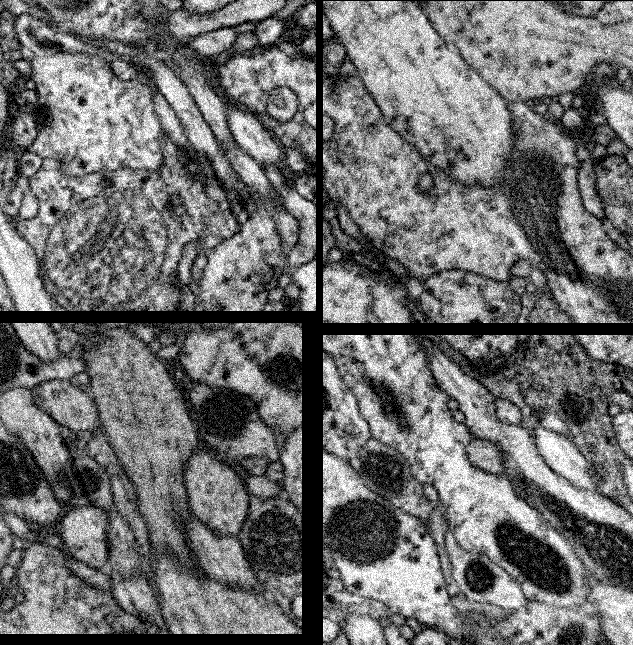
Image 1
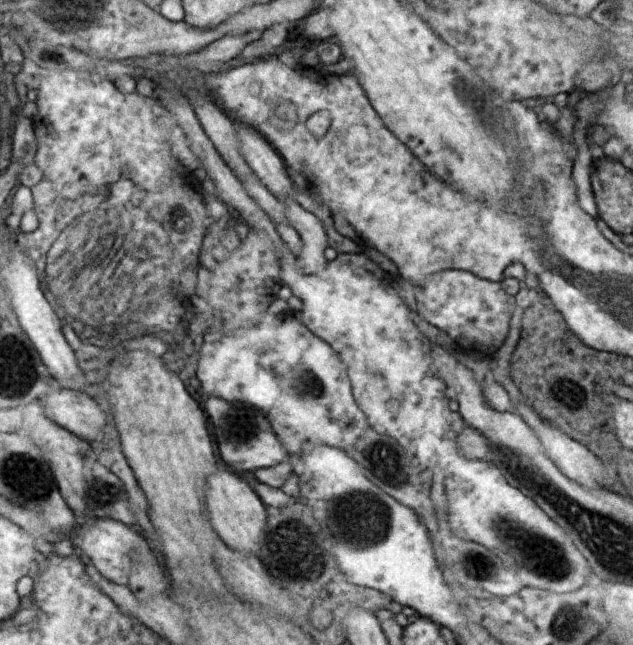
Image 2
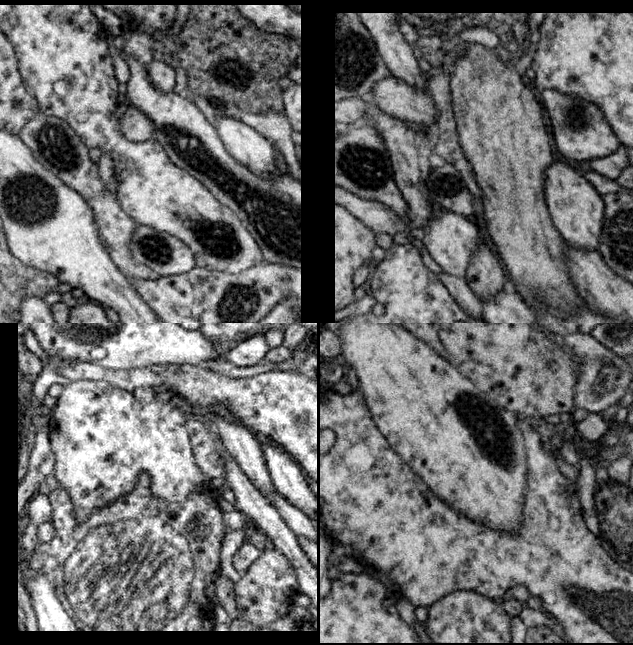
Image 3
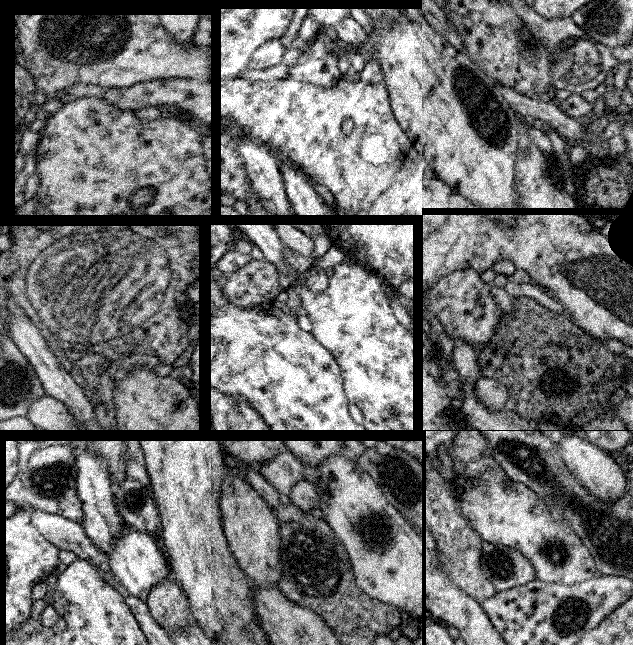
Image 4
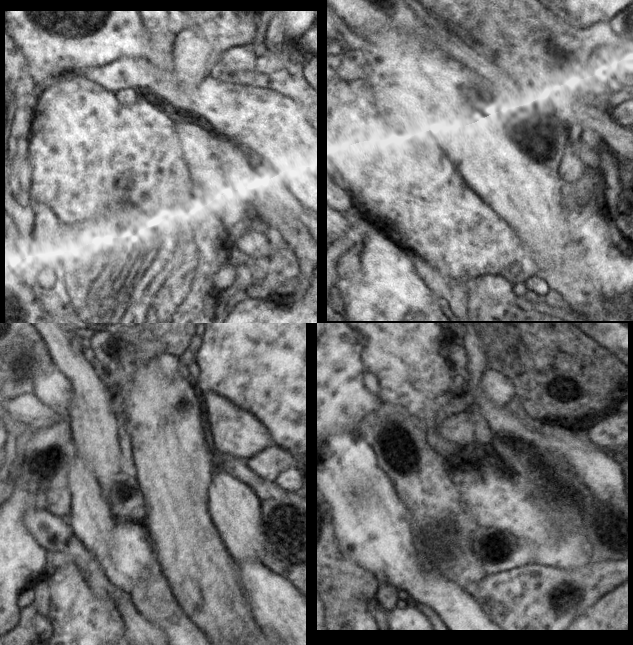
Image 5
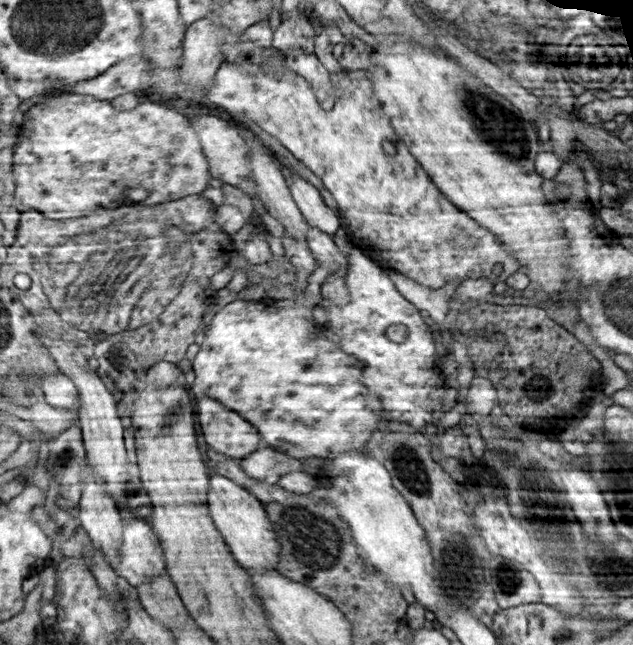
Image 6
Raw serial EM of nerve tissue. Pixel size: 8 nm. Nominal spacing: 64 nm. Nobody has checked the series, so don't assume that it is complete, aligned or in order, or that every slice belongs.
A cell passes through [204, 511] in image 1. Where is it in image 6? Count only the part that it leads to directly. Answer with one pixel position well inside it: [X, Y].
[239, 515]

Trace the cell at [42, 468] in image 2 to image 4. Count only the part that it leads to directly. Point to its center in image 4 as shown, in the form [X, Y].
[49, 484]

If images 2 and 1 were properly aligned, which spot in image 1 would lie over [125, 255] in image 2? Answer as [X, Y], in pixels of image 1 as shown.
[124, 243]

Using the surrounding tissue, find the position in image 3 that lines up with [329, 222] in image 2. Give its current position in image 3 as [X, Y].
[332, 542]

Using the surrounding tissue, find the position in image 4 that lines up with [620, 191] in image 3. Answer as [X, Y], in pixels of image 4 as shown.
[291, 509]

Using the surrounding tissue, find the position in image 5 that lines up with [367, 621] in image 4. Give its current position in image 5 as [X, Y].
[343, 584]

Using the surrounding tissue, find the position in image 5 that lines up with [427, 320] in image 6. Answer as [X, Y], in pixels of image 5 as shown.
[447, 311]

